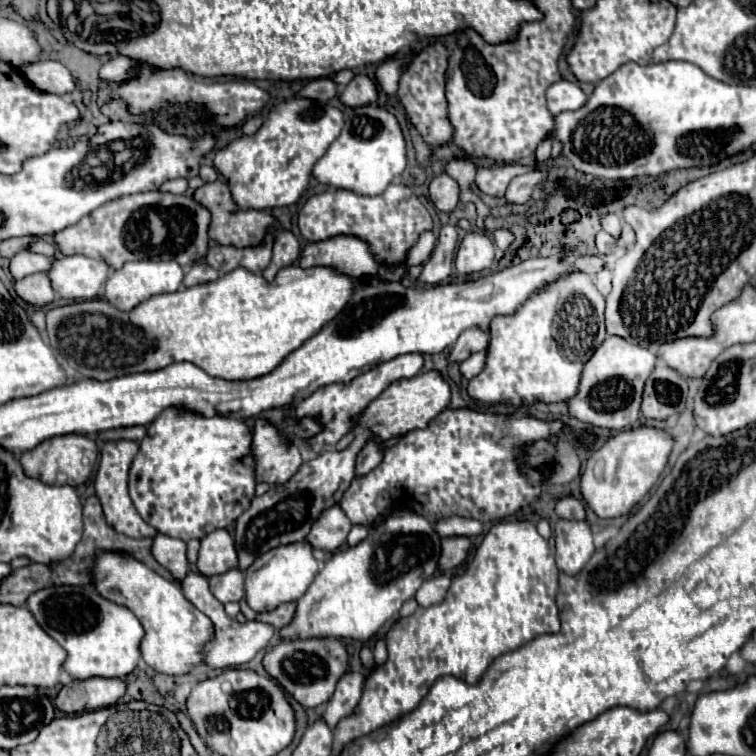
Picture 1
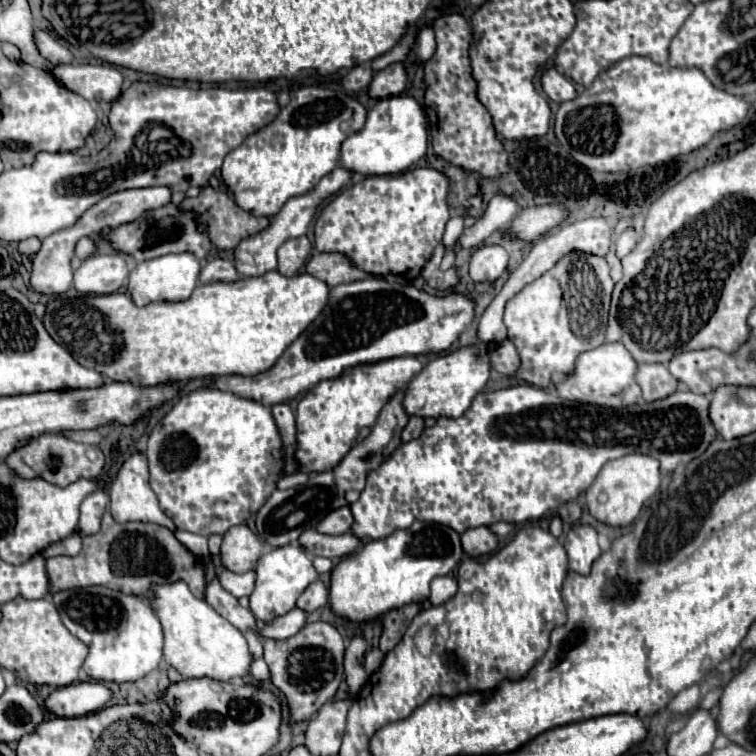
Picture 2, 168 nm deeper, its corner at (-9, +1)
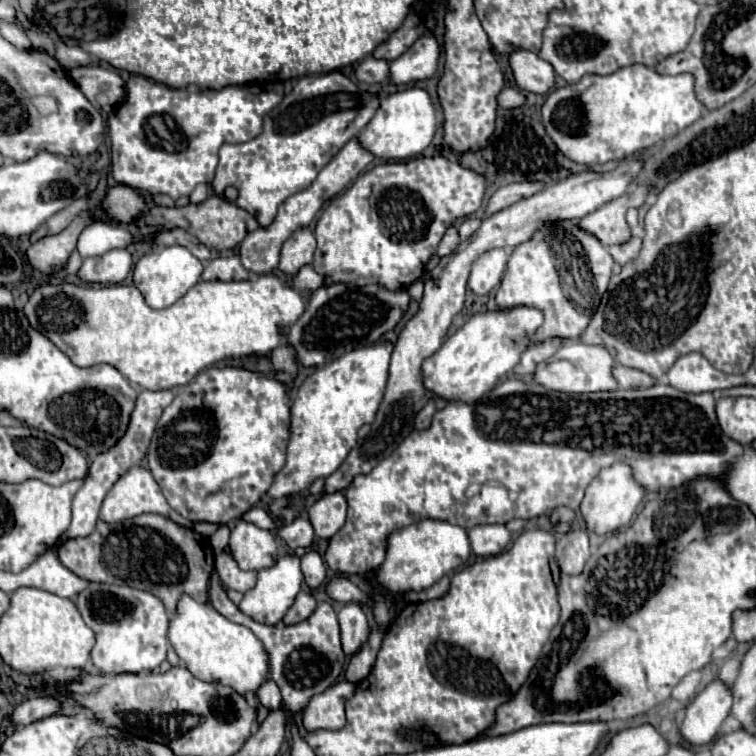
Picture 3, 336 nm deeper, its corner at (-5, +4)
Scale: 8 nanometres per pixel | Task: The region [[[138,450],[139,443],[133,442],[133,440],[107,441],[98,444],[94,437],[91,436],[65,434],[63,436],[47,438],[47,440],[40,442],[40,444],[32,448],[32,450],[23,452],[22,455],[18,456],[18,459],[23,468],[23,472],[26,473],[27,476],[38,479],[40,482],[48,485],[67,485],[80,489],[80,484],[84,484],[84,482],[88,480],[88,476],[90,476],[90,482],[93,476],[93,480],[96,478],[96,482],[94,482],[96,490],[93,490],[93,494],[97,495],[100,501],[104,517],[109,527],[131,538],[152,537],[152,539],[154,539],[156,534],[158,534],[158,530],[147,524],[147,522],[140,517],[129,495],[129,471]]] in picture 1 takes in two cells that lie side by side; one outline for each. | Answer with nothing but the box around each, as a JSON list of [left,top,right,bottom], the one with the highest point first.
[[18,434,100,489],[93,440,158,538]]

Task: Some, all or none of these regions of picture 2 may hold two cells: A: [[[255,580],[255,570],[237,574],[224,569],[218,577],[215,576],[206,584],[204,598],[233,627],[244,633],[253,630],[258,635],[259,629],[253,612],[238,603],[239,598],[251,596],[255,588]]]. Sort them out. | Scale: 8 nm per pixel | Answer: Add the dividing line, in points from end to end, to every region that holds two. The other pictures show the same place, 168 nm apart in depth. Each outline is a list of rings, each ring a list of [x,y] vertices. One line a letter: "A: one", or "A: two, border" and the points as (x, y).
A: two, border (218, 577), (218, 582), (238, 599)

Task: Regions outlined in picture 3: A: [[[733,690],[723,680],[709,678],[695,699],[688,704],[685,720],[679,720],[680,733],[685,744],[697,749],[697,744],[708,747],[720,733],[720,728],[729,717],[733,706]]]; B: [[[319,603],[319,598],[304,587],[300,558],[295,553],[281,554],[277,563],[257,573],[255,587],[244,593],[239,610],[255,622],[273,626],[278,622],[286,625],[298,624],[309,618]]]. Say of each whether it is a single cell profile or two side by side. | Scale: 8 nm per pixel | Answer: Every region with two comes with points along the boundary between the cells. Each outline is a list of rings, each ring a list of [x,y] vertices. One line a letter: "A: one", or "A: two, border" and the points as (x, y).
A: one
B: two, border (303, 586), (294, 597), (293, 602), (282, 618), (283, 620)

